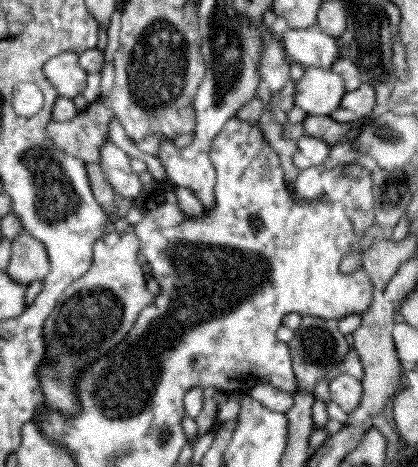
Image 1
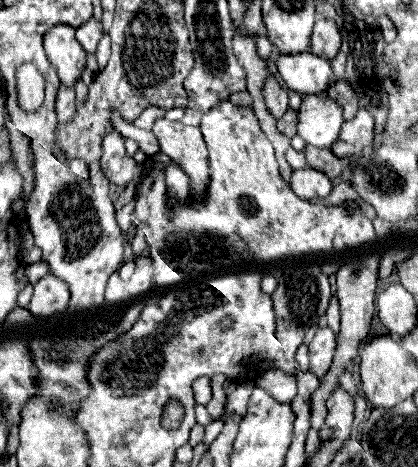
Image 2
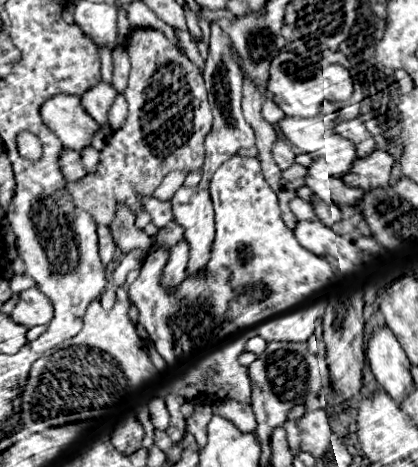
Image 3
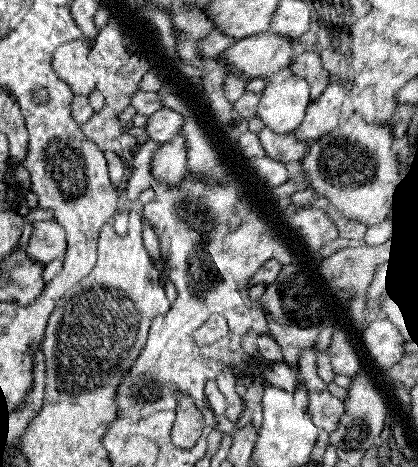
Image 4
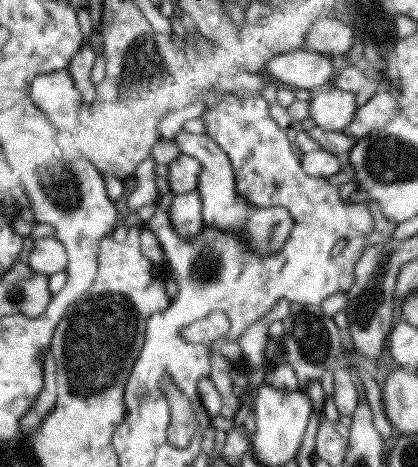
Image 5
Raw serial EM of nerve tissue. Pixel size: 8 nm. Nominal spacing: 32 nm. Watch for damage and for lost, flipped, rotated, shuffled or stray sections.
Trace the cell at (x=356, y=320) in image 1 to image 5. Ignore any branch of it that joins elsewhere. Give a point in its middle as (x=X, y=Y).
(x=335, y=303)

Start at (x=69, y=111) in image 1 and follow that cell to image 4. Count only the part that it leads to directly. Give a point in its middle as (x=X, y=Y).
(x=82, y=111)

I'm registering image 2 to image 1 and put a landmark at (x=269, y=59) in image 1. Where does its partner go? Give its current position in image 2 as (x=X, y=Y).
(x=267, y=88)

